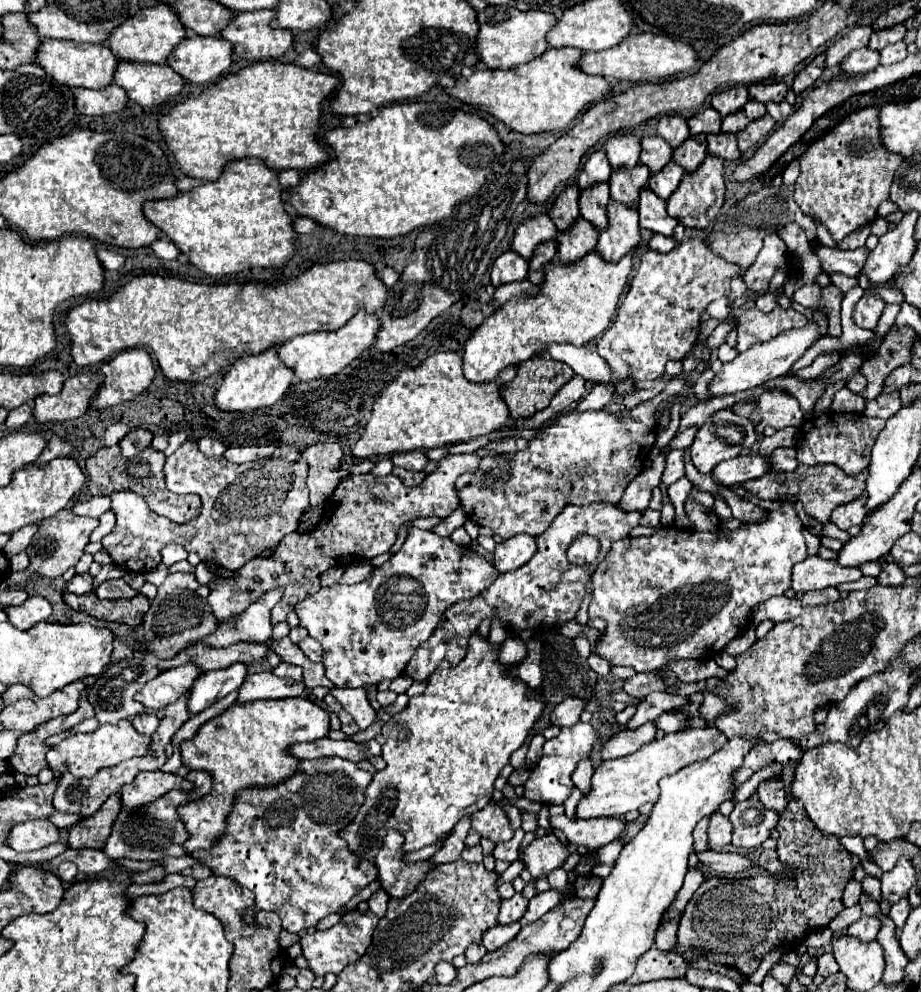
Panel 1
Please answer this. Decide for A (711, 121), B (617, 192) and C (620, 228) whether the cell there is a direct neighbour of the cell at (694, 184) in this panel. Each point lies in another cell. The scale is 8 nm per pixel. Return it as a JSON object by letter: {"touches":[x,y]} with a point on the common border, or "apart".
{"A":"apart","B":"apart","C":"apart"}

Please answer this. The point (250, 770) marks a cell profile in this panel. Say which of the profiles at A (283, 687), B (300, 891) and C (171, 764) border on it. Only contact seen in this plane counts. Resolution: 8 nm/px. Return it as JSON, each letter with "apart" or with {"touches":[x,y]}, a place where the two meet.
{"A":{"touches":[270,698]},"B":{"touches":[234,804]},"C":{"touches":[181,756]}}

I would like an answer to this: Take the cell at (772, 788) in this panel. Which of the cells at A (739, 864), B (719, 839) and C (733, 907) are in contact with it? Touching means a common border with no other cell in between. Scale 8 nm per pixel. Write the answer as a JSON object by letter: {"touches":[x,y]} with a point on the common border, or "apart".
{"A":"apart","B":"apart","C":{"touches":[785,807]}}

